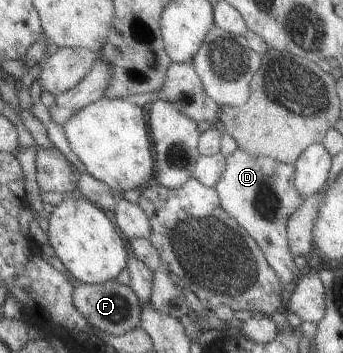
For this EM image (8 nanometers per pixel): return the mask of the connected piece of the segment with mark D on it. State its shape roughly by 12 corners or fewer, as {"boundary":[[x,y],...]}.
{"boundary":[[234,149],[212,189],[288,291],[294,163]]}

